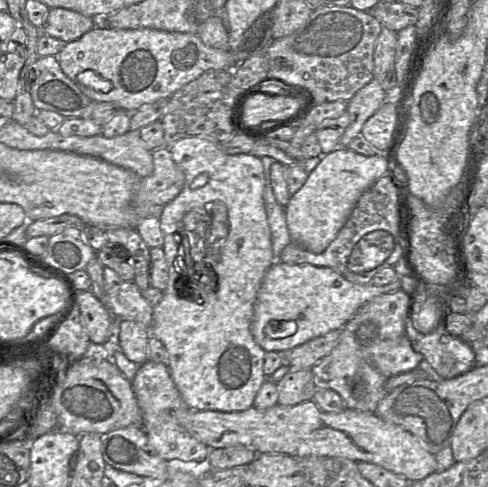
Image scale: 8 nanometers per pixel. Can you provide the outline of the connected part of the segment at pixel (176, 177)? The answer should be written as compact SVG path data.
M167 146L152 151L152 157L152 174L140 178L138 183L138 202L165 206L182 191L185 175L174 162Z

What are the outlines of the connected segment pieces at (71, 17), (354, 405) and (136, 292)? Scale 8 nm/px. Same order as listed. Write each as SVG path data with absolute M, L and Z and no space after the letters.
M50 8L41 33L60 40L63 43L77 40L90 31L101 19L95 19L65 8Z
M400 288L365 303L342 328L339 343L311 368L316 389L334 390L343 399L346 408L374 413L379 402L388 393L388 378L372 365L372 348L382 341L405 335L406 320L413 298L411 292L406 293Z
M109 267L103 268L104 287L106 293L106 307L115 319L132 320L150 329L153 320L153 307L142 296L142 292L134 281L122 280L117 273Z

